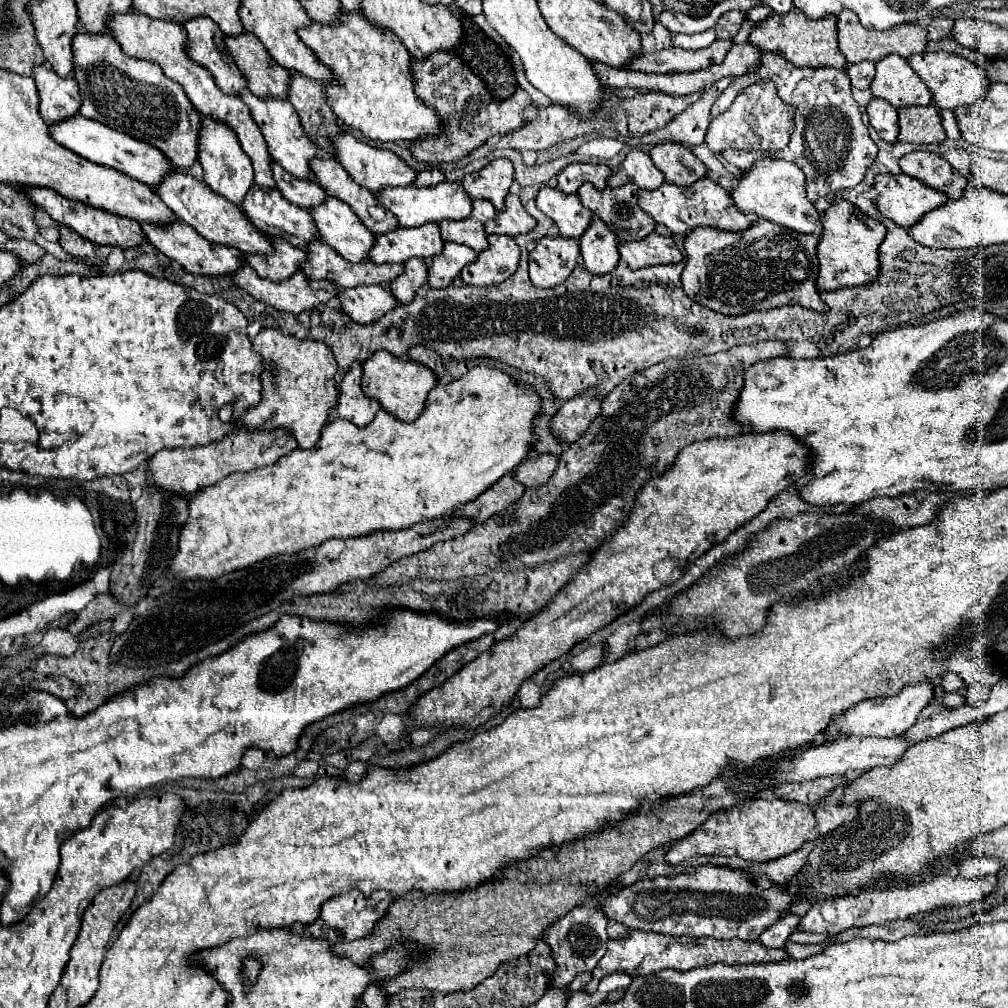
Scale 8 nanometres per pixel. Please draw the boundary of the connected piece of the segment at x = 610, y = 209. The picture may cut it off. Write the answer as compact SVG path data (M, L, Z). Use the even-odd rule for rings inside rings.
M584 182L580 186L580 190L578 190L578 196L580 196L584 208L592 210L600 220L604 220L608 224L608 228L612 232L616 232L620 242L626 242L626 240L644 240L654 230L654 226L656 226L656 222L652 218L648 218L646 212L640 212L640 206L638 206L638 188L634 184L626 184L626 186L620 186L620 188L604 188L600 192L592 184Z

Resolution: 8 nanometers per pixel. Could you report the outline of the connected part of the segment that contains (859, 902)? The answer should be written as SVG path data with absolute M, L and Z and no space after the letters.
M934 876L930 882L916 882L904 888L884 888L884 890L862 890L862 894L852 896L836 896L826 898L820 902L814 902L814 906L802 916L796 930L800 932L820 932L834 936L838 932L844 932L848 928L864 928L864 926L882 926L894 920L906 920L910 916L916 916L920 912L930 912L934 908L944 906L964 906L976 900L982 900L988 892L994 890L996 876L986 876L982 880L964 880L958 876Z

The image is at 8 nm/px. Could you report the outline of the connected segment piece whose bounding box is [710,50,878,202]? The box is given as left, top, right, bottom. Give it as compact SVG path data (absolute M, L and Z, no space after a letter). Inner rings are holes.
M760 52L760 64L748 72L748 76L732 78L732 84L722 90L722 94L712 104L710 114L712 118L719 116L730 108L736 94L746 88L752 80L766 80L772 78L778 88L778 96L794 106L794 134L790 138L790 144L776 154L770 154L768 158L784 158L792 164L796 164L806 174L806 192L808 200L816 202L818 198L824 198L828 194L834 194L836 190L852 188L862 182L864 174L870 170L870 166L876 160L878 148L868 136L868 128L862 122L862 114L858 104L852 98L852 86L850 78L844 70L836 68L796 68L784 56L774 52Z

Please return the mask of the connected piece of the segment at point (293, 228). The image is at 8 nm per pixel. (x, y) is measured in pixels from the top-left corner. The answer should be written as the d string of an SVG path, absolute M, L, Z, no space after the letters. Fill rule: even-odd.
M254 186L252 192L248 192L248 196L244 198L242 210L246 212L246 216L250 216L250 222L258 226L258 230L262 230L268 236L282 238L282 240L290 242L292 246L296 246L304 252L308 250L308 244L312 240L318 240L318 236L320 236L310 212L304 210L304 208L298 208L294 204L288 204L288 200L284 200L278 190L268 190L268 188Z

